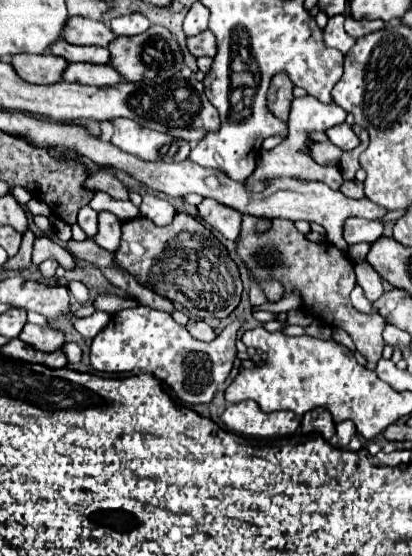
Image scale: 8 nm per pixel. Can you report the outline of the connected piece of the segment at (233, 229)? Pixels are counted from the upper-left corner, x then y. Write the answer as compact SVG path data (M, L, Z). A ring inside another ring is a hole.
M203 199L201 205L197 205L199 215L205 223L209 223L213 229L217 229L223 237L235 241L239 237L239 227L243 215L231 207L223 207L221 203L215 203L213 199Z

